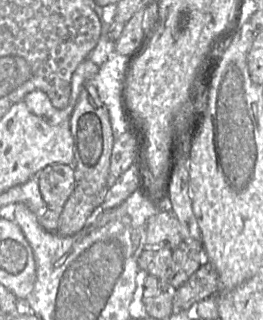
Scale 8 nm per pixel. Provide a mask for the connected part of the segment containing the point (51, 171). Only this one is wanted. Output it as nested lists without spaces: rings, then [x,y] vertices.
[[[63,164],[47,166],[37,179],[43,200],[51,210],[62,210],[77,186],[74,169]]]

